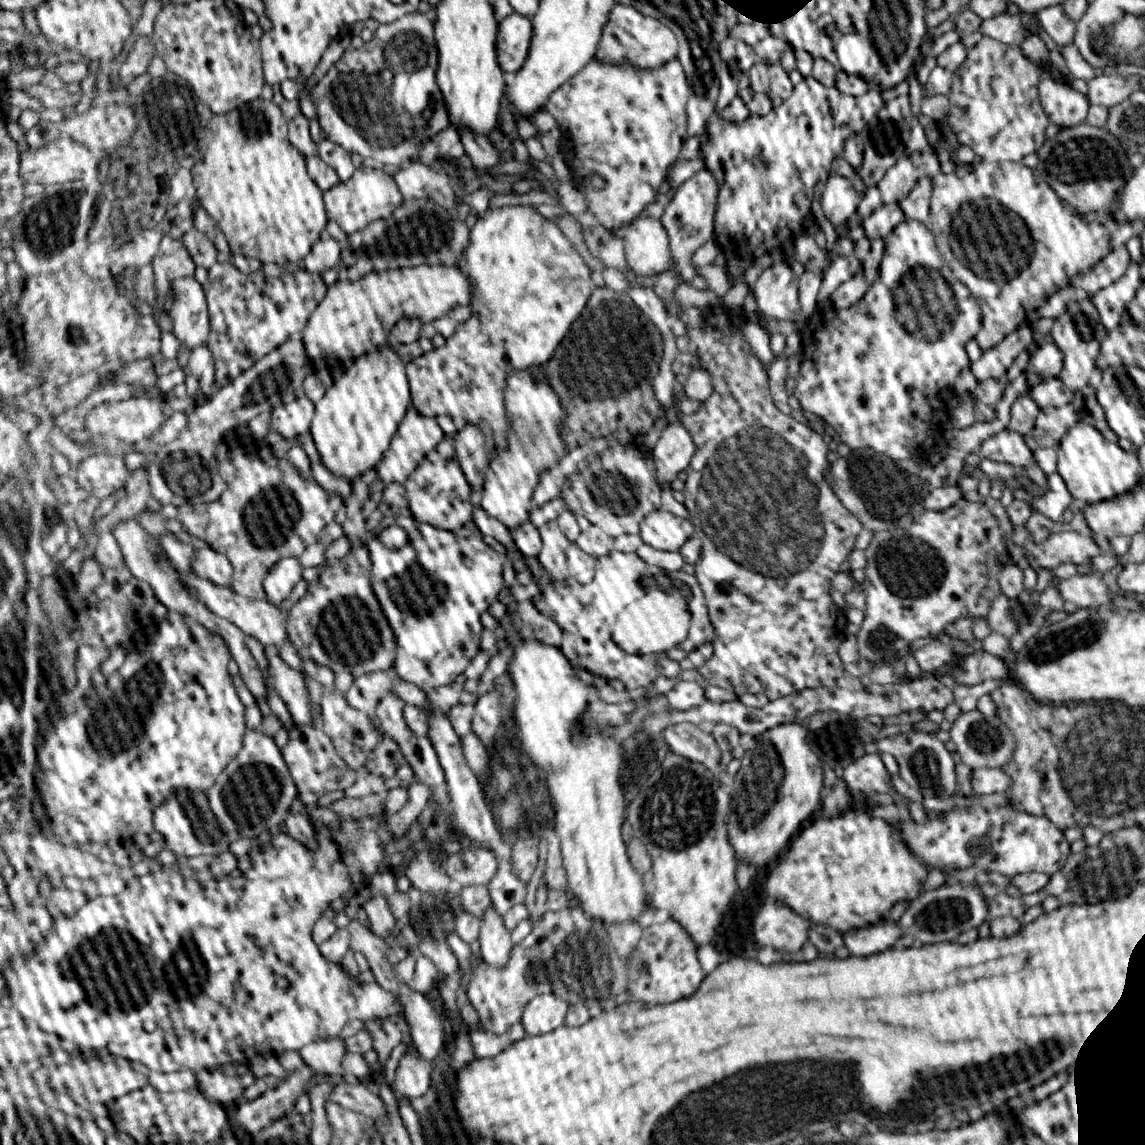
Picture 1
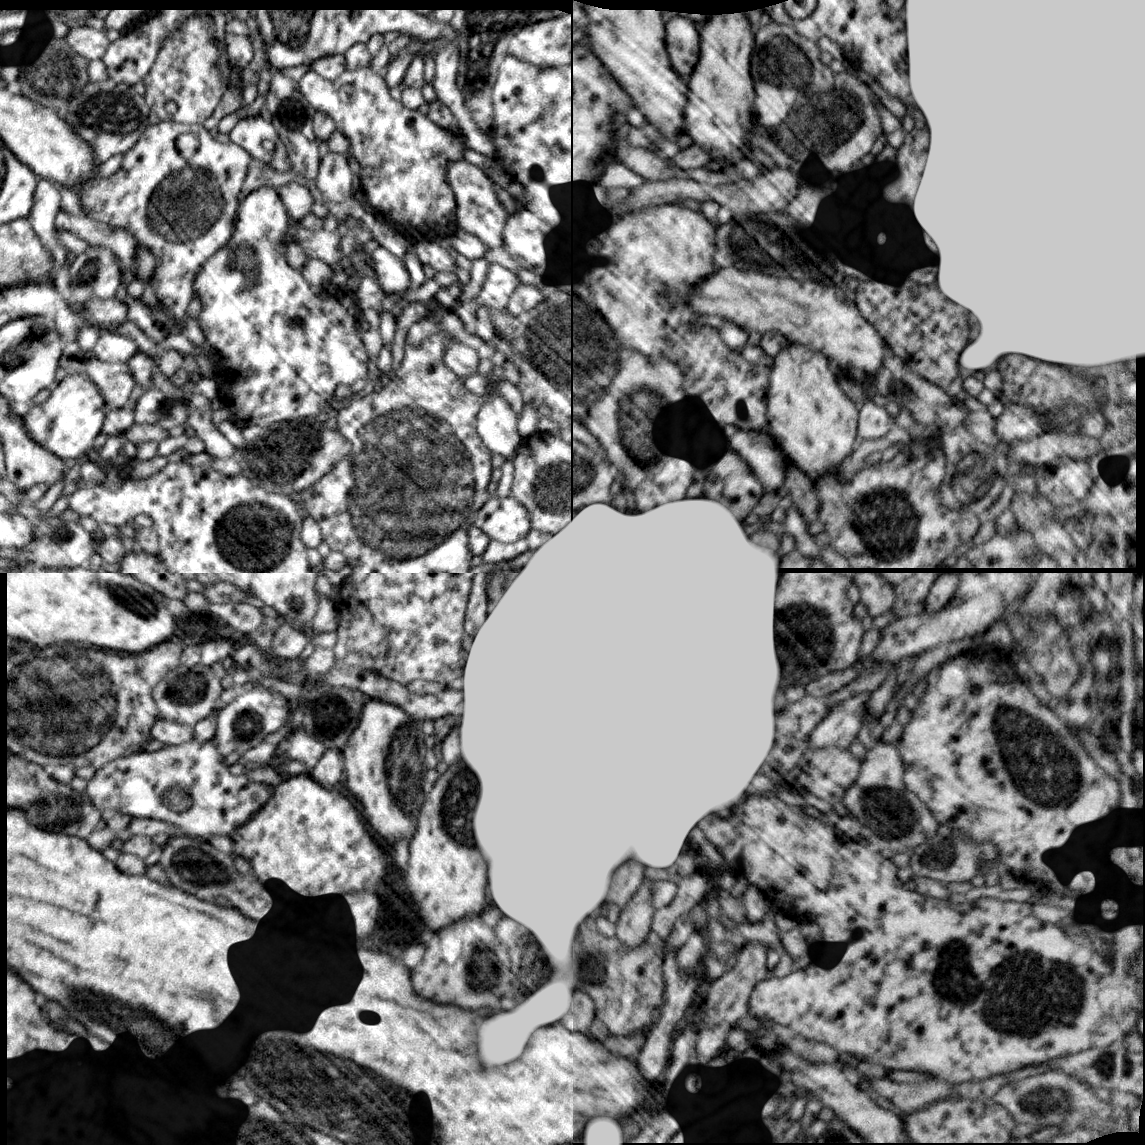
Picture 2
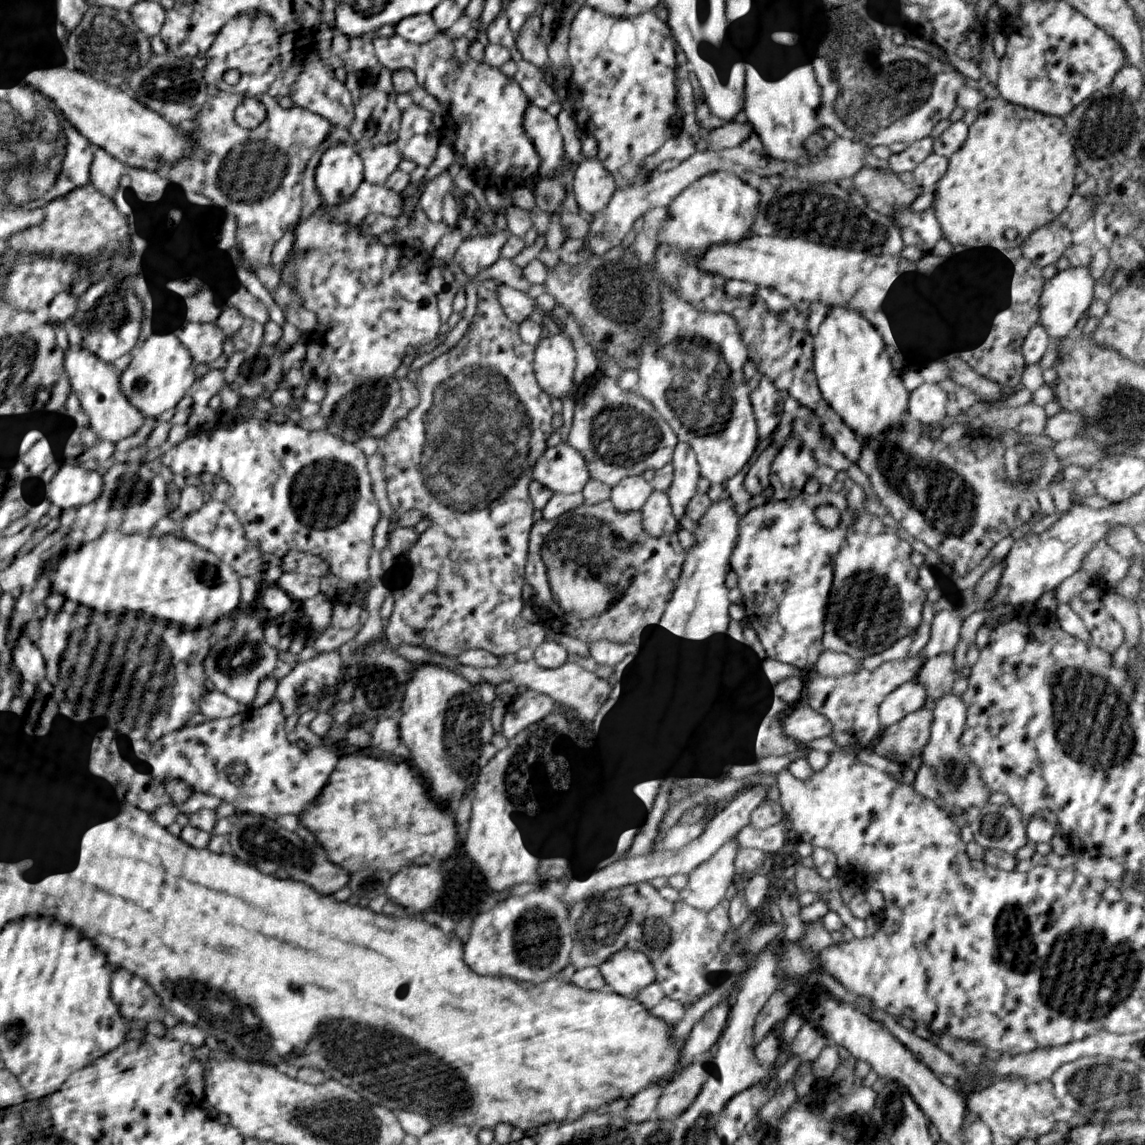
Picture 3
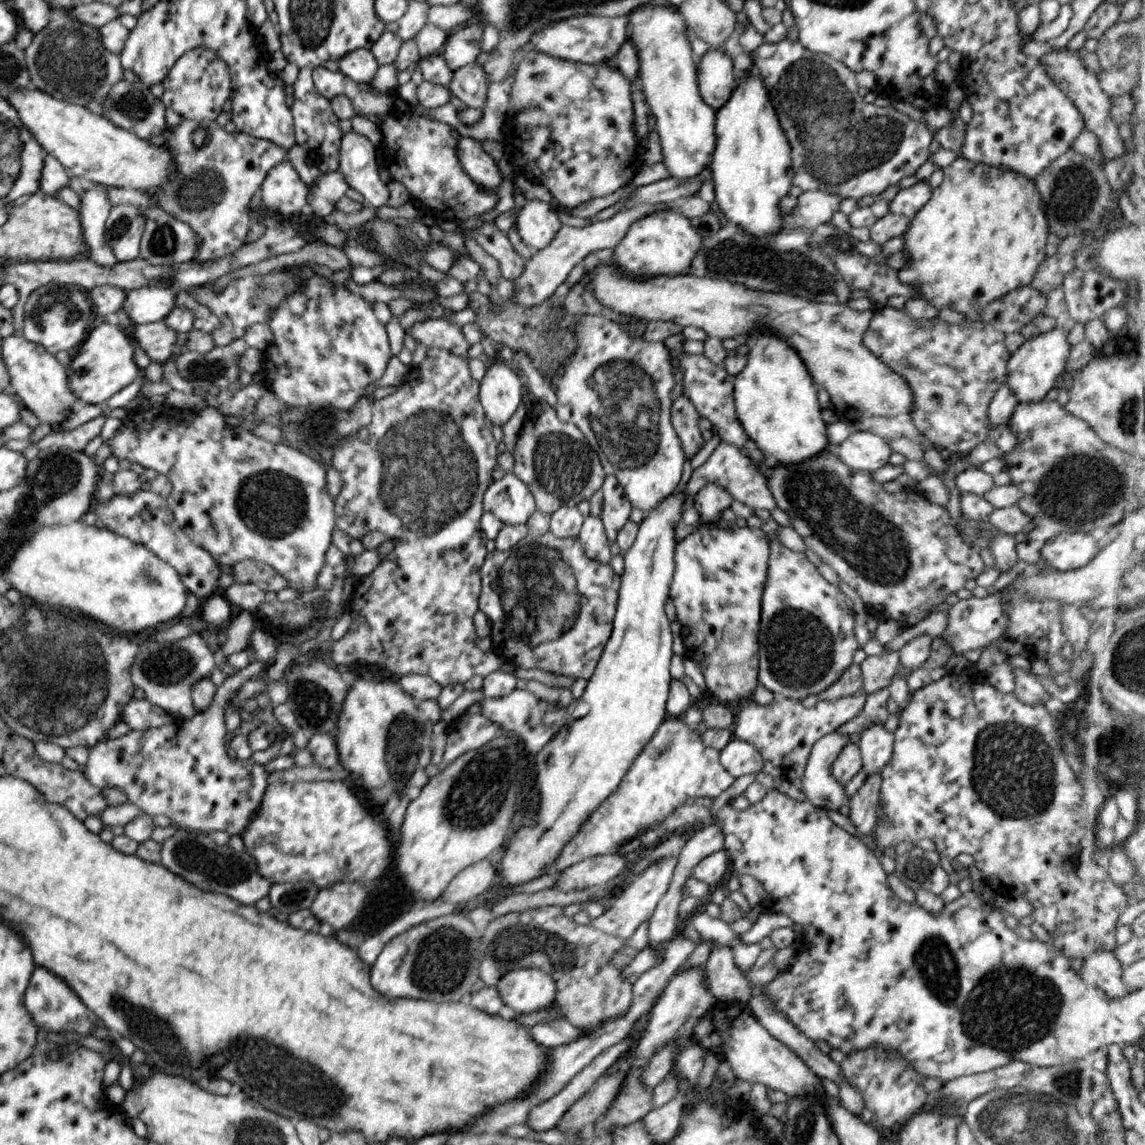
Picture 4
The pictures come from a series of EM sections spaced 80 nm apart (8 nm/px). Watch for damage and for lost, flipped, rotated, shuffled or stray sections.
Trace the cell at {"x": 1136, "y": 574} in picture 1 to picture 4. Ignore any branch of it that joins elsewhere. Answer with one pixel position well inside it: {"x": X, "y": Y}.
{"x": 5, "y": 469}

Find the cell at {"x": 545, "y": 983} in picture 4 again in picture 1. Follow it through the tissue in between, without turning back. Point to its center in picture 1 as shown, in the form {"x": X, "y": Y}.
{"x": 546, "y": 1013}

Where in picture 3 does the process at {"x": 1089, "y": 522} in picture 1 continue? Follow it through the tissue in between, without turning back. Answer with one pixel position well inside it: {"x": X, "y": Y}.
{"x": 113, "y": 418}

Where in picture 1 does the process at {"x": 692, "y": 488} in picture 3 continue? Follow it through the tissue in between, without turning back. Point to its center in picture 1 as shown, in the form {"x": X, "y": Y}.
{"x": 554, "y": 560}

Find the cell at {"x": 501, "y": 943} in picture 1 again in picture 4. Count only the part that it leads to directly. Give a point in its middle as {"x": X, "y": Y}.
{"x": 634, "y": 904}

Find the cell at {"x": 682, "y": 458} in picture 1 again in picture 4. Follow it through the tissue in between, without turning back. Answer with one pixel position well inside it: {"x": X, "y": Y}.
{"x": 500, "y": 391}

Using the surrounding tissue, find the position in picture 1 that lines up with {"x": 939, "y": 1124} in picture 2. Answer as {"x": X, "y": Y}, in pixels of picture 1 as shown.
{"x": 188, "y": 1112}

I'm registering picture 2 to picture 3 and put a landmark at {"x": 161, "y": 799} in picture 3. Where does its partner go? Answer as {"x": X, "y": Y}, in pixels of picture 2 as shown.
{"x": 103, "y": 824}

